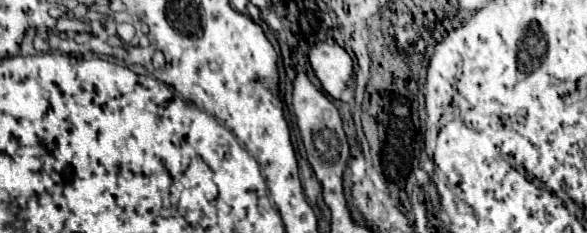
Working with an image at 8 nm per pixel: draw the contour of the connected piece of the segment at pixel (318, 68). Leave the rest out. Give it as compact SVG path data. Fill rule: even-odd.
M320 42L310 50L308 58L322 88L334 100L340 100L352 78L352 58L348 56L348 52L338 44Z

